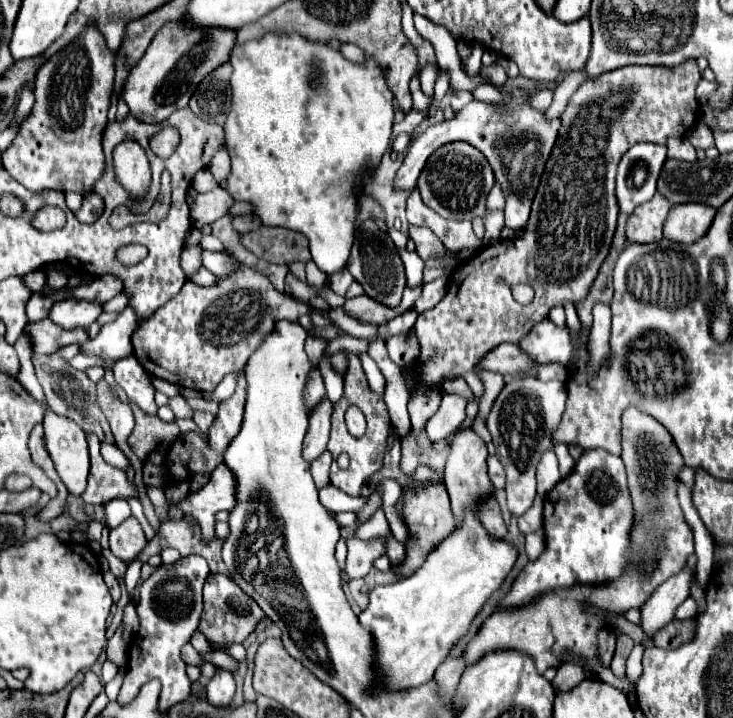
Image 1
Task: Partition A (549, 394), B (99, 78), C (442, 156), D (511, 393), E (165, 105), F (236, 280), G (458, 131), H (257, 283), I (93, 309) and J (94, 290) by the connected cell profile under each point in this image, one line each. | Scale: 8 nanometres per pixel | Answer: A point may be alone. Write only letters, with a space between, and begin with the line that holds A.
A D
B
C
E
F H
G
I
J

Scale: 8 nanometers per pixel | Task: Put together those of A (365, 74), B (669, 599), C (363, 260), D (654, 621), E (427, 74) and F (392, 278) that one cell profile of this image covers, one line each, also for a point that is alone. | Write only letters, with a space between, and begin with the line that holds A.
A
B D
C F
E

